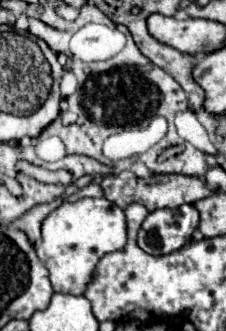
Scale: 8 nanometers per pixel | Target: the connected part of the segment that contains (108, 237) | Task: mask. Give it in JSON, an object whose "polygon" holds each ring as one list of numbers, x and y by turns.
{"polygon":[[84,198,74,204,62,204,42,224,42,242,36,246,38,258,50,270,54,292,82,294,96,262,114,250,126,246,126,218,124,212,106,198]]}

